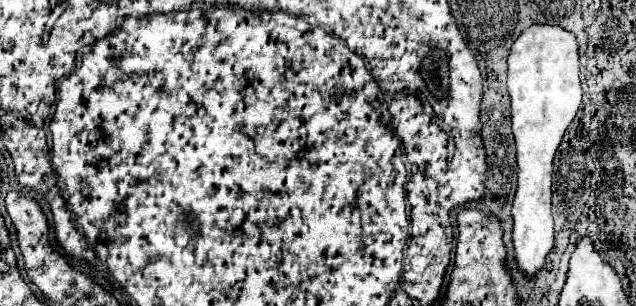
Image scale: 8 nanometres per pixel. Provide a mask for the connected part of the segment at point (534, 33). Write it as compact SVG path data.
M532 25L522 31L522 35L514 41L510 57L508 57L508 93L512 99L512 133L516 139L516 157L518 157L518 191L512 205L514 217L514 249L518 267L532 277L542 265L544 257L554 247L554 225L550 213L552 199L552 159L556 155L562 137L572 123L580 103L582 103L582 87L578 77L578 43L570 31L564 31L558 25Z

